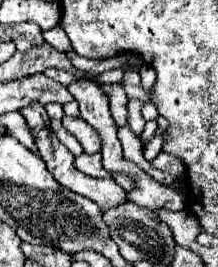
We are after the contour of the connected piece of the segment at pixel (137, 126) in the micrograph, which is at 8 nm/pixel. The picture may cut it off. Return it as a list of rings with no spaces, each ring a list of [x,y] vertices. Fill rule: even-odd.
[[[132,98],[132,100],[128,102],[128,125],[136,136],[142,134],[146,124],[140,112],[141,108],[142,100],[134,100],[134,98]]]

